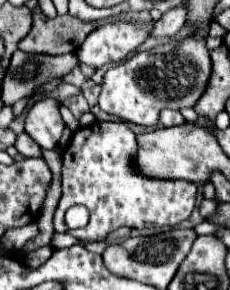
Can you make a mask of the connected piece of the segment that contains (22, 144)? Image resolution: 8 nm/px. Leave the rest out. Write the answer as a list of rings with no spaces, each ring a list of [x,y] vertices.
[[[26,132],[18,136],[18,140],[16,140],[16,150],[18,150],[22,156],[26,156],[26,158],[36,158],[36,156],[40,156],[40,146],[38,146]]]

